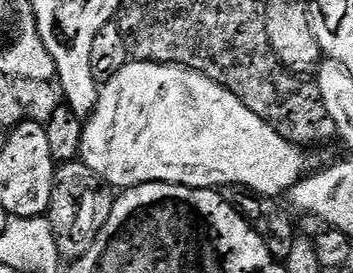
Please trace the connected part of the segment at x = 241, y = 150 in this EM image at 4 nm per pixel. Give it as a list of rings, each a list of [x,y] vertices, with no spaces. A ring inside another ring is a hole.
[[[134,60],[128,62],[123,68],[109,77],[107,84],[103,83],[98,90],[98,101],[93,112],[85,117],[82,125],[82,139],[80,141],[80,160],[89,171],[100,177],[107,185],[110,184],[117,190],[135,188],[141,184],[179,184],[189,188],[213,188],[215,190],[225,189],[225,184],[234,184],[235,189],[245,190],[254,193],[255,196],[263,198],[278,198],[289,193],[290,189],[303,179],[304,174],[310,174],[319,167],[318,160],[314,156],[309,156],[309,151],[303,150],[297,144],[289,142],[279,134],[268,122],[264,122],[236,94],[229,92],[224,86],[220,86],[212,78],[208,78],[199,72],[193,72],[191,68],[184,68],[181,64],[152,64],[148,60]]]

